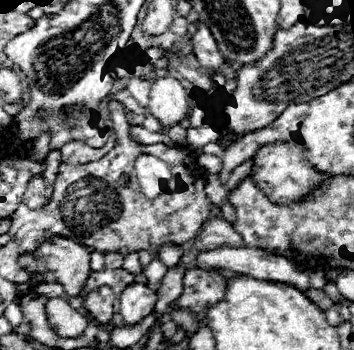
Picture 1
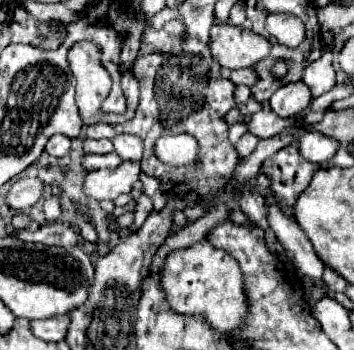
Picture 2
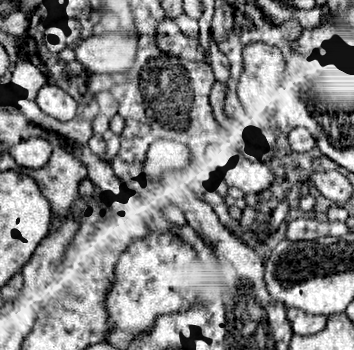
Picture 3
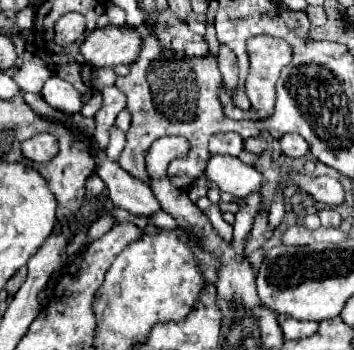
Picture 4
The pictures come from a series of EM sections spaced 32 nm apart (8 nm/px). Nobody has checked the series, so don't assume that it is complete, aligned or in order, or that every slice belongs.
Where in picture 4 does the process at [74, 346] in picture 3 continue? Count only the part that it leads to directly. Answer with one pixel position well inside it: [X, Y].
[68, 325]

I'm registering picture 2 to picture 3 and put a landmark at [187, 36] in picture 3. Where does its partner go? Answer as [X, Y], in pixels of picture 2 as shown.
[159, 31]

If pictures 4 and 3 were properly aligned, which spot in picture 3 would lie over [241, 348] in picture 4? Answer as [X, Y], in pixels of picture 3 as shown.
[248, 343]

